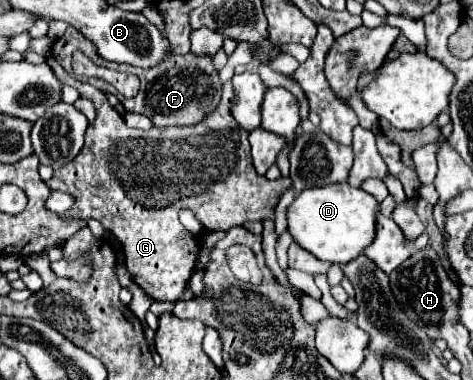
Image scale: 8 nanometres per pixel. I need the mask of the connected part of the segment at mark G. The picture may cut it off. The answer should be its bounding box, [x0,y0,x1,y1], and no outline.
[47,57,291,301]

